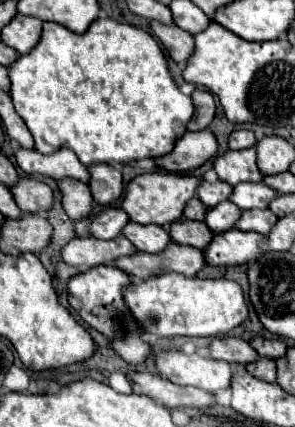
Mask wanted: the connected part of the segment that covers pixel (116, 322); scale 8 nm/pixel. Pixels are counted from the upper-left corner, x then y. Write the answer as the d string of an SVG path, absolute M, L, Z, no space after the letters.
M100 265L100 267L88 269L86 273L72 277L68 281L68 293L70 293L68 301L90 327L94 327L96 331L106 335L106 339L110 339L110 347L114 347L114 351L126 363L142 365L142 363L146 363L152 349L150 349L150 343L146 339L142 339L144 331L142 331L142 327L138 327L138 323L134 323L134 317L128 311L130 307L126 307L126 301L122 299L122 291L130 283L132 283L130 275L122 273L118 267Z

